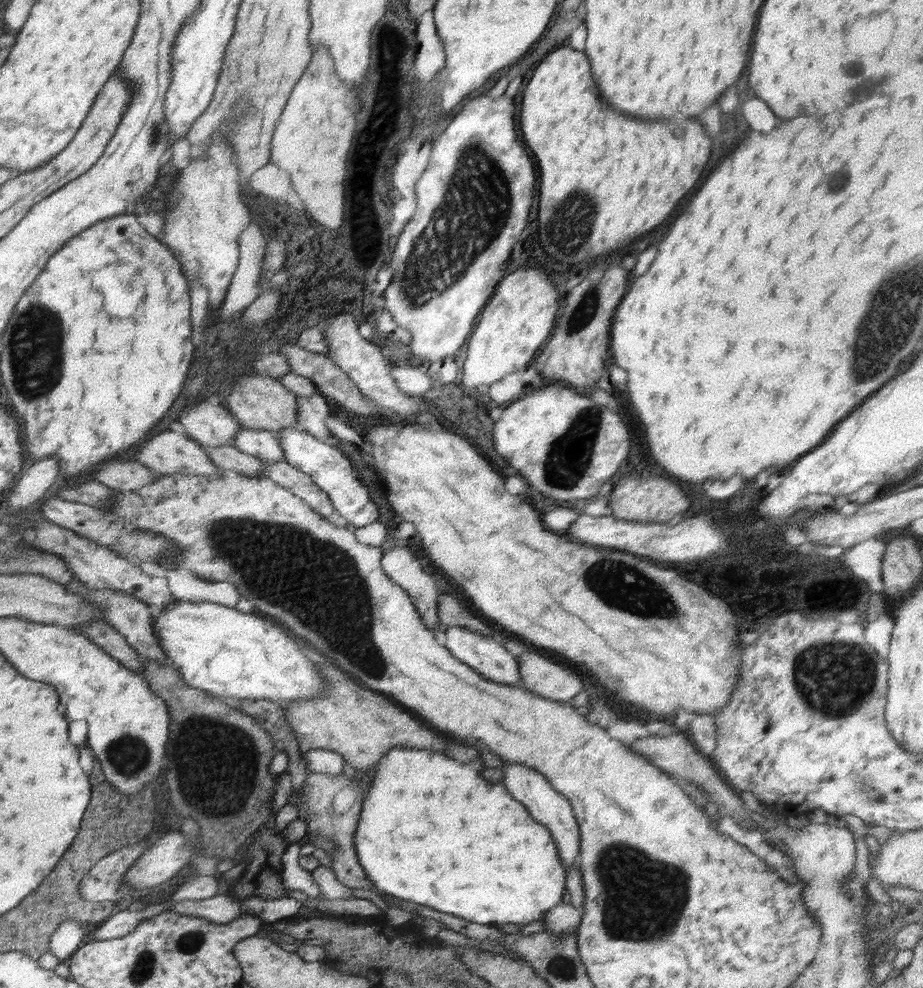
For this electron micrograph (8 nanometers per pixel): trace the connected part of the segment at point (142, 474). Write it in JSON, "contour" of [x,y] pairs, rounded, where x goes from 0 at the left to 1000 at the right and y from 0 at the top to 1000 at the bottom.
{"contour":[[[124,464],[126,468],[117,468],[104,476],[101,487],[108,488],[126,496],[152,496],[154,492],[170,486],[169,478],[147,467],[139,467],[135,464]]]}

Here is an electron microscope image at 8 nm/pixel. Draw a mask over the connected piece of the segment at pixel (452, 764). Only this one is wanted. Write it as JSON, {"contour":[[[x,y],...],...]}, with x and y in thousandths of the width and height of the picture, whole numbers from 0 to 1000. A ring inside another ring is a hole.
{"contour":[[[432,755],[431,758],[416,763],[410,775],[405,775],[405,780],[397,787],[401,798],[395,805],[390,832],[384,844],[384,858],[388,872],[392,876],[397,888],[405,894],[405,899],[424,907],[464,917],[477,924],[490,925],[492,928],[503,929],[508,933],[533,937],[557,935],[567,938],[576,933],[583,933],[588,931],[594,921],[609,913],[611,899],[613,899],[612,881],[605,866],[605,855],[596,847],[596,839],[589,833],[577,829],[572,819],[555,808],[555,805],[546,798],[546,794],[529,793],[524,789],[521,780],[516,779],[512,773],[494,771],[481,762],[436,758]]]}

